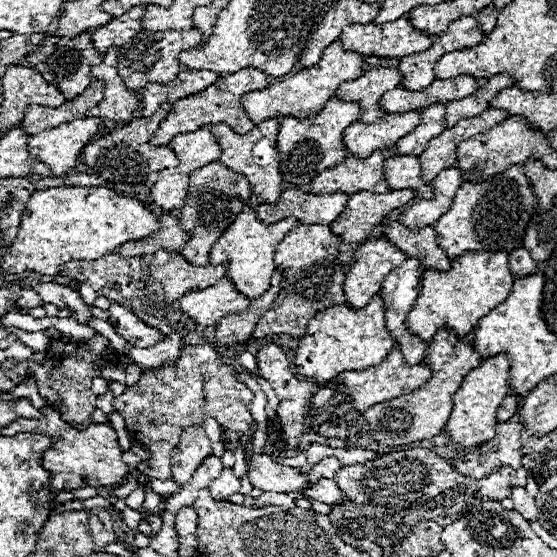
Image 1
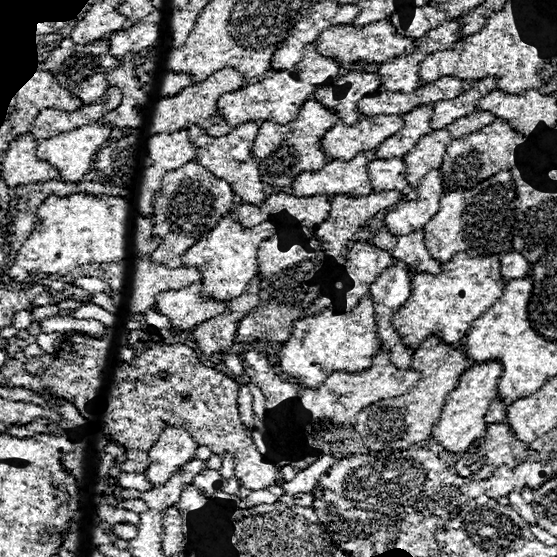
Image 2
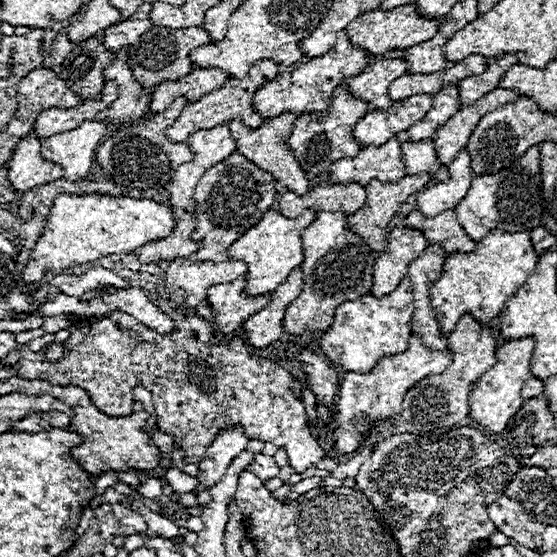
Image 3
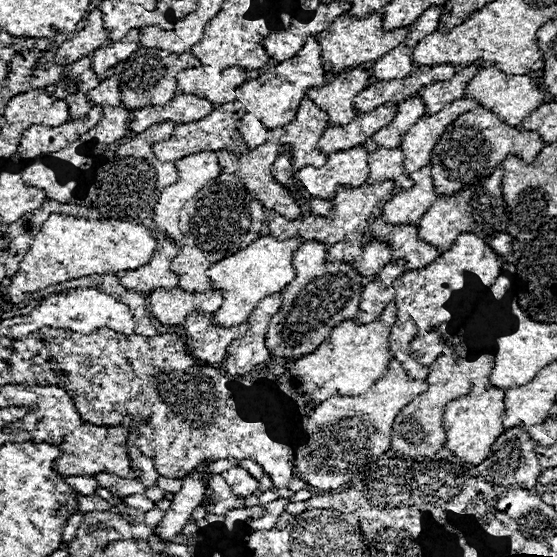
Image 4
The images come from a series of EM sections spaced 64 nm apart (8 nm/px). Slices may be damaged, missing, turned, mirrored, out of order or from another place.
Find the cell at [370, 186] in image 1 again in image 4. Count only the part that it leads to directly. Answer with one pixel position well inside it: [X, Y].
[350, 168]

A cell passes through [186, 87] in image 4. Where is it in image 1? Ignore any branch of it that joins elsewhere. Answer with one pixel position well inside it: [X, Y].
[268, 29]

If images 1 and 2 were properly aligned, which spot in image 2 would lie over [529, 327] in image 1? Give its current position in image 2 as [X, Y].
[525, 327]

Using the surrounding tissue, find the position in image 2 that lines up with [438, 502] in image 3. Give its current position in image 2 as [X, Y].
[387, 525]

